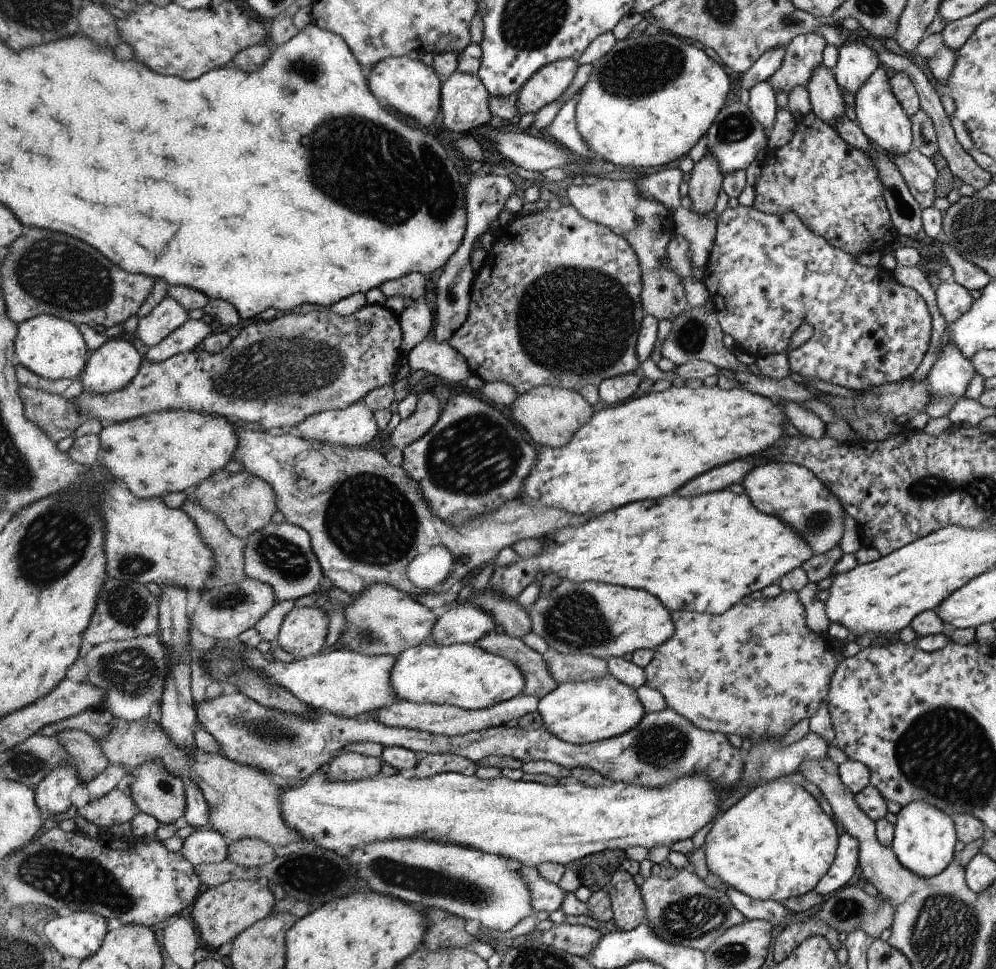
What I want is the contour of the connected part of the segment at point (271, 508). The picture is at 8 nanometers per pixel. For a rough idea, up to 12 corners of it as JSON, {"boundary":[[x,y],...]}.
{"boundary":[[218,471],[195,490],[206,512],[247,539],[278,510],[271,484]]}

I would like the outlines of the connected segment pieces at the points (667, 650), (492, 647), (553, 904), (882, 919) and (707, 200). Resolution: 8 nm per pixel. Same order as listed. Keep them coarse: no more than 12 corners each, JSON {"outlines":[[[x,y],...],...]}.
{"outlines":[[[797,592],[674,611],[645,685],[698,728],[780,739],[836,674]],[[495,628],[476,644],[514,661],[525,673],[527,695],[559,687],[544,655]],[[534,866],[519,872],[536,912],[558,910],[568,895]],[[858,886],[824,898],[811,919],[839,933],[862,928],[874,940],[891,928],[895,906]],[[707,152],[688,183],[693,212],[715,208],[724,178]]]}

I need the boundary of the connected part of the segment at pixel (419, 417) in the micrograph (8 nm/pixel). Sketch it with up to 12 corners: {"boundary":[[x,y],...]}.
{"boundary":[[430,392],[419,394],[418,410],[402,419],[386,448],[402,449],[434,426],[441,406]]}

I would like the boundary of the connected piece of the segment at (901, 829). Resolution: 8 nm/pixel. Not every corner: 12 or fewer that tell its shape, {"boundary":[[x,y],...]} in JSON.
{"boundary":[[918,801],[897,814],[891,848],[919,877],[956,858],[956,821]]}

